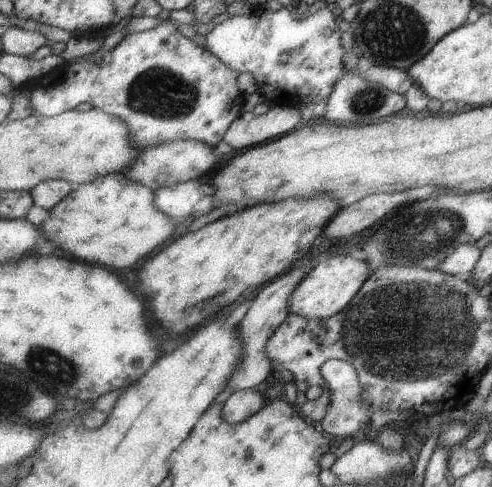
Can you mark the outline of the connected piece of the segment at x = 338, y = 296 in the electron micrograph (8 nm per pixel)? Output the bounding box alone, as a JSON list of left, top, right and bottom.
[288,255,370,320]

